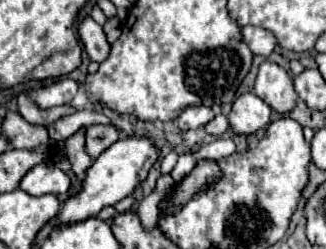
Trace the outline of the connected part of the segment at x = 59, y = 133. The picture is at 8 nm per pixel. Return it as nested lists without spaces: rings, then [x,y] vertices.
[[[75,111],[73,115],[61,117],[59,121],[55,121],[53,125],[49,125],[49,137],[55,141],[65,141],[69,135],[73,135],[79,127],[89,127],[89,125],[97,125],[97,123],[111,123],[109,117],[105,117],[103,113],[93,113],[93,111]]]

